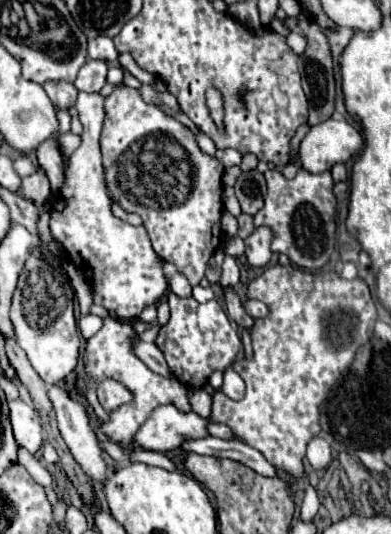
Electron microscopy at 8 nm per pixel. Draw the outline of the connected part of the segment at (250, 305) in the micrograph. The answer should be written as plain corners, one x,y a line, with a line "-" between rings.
249,299
247,303
245,303
245,311
253,317
253,319
259,319
259,317
265,317
267,313
269,313
269,309
267,309
267,305
263,303
263,301
255,301
255,299

